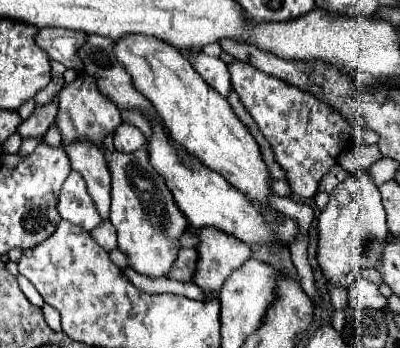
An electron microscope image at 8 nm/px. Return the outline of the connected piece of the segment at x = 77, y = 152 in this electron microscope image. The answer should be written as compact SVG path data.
M77 139L71 145L65 145L65 153L71 159L71 169L83 175L87 189L97 205L99 215L103 219L109 219L111 173L107 169L107 161L105 161L103 151L87 139Z

